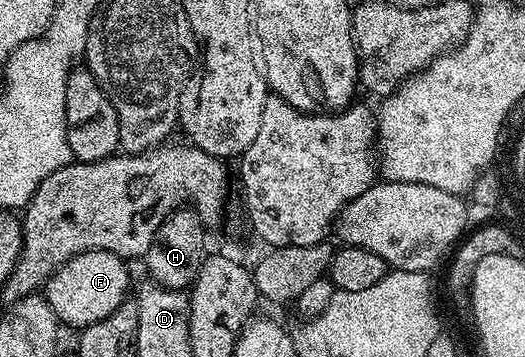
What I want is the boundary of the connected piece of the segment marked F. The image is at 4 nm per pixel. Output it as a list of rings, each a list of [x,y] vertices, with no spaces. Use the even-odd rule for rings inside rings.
[[[88,250],[58,266],[43,287],[57,321],[66,327],[84,328],[111,316],[127,300],[129,270],[125,266],[126,259],[106,250]]]

